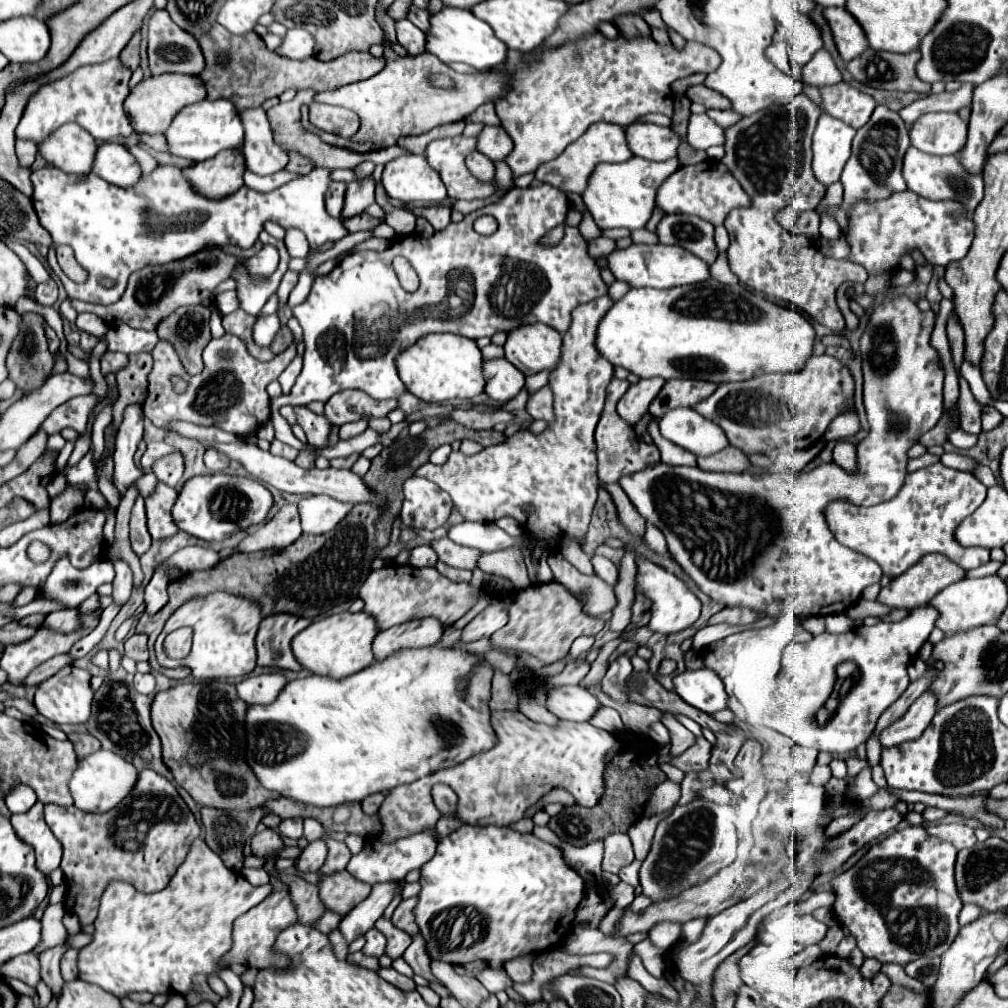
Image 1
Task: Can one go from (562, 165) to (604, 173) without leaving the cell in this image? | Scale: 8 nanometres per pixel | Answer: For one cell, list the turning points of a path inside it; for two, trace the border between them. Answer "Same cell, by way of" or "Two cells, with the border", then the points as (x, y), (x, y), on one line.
Two cells, with the border (582, 195), (587, 189), (591, 174), (599, 164), (626, 162), (631, 160), (634, 155)

